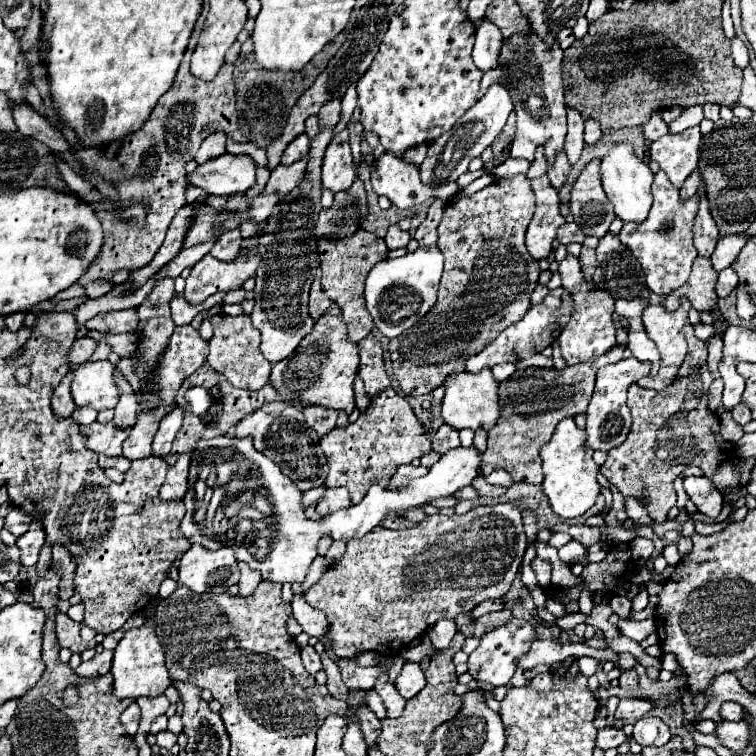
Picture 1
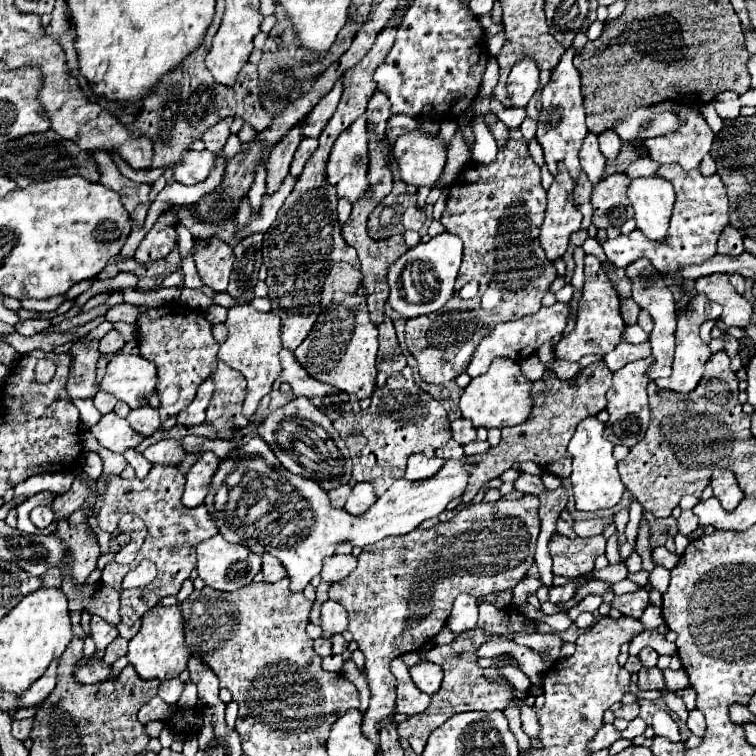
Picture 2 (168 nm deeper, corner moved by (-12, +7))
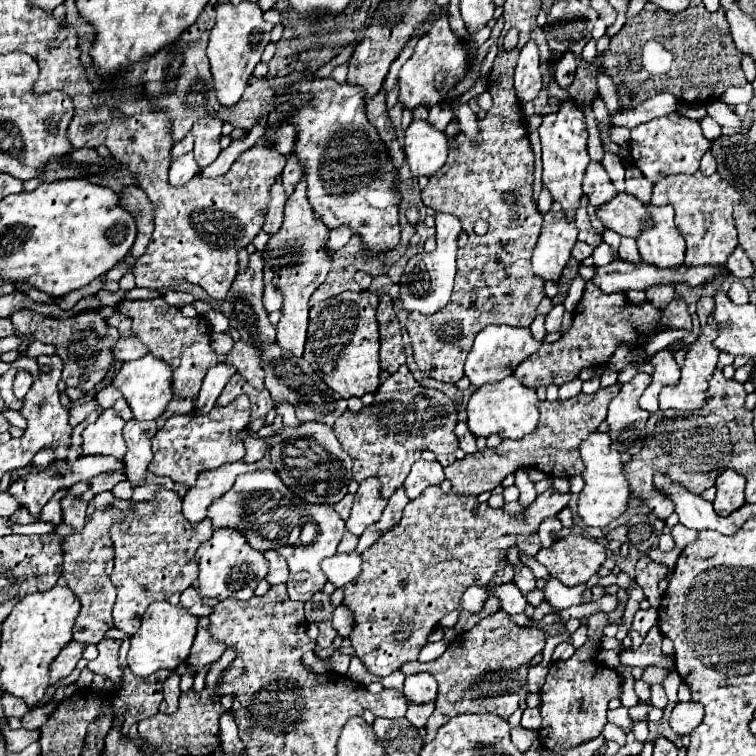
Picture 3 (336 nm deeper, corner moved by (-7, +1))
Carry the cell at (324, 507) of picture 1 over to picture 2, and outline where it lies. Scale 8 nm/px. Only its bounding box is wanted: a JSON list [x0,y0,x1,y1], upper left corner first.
[344,483,376,515]

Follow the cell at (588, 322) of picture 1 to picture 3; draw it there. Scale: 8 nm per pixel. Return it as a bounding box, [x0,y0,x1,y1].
[515,281,693,389]

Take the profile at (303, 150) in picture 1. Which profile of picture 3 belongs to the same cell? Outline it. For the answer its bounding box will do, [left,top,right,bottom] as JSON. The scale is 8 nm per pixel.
[281,155,303,195]

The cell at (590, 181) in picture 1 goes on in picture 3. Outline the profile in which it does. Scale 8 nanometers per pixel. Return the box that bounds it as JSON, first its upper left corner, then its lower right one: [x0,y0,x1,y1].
[597,193,651,239]

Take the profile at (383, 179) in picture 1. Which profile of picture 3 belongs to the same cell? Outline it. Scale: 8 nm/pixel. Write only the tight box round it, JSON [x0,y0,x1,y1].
[405,121,447,175]

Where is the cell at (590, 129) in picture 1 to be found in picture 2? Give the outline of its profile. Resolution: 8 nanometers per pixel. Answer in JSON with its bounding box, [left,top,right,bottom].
[598,129,620,159]

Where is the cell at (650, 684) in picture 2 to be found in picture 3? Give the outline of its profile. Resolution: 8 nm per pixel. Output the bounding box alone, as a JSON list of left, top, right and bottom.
[649,685,669,707]

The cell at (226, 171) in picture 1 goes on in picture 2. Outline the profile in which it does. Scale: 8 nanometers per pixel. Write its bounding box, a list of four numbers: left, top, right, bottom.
[174,151,218,185]

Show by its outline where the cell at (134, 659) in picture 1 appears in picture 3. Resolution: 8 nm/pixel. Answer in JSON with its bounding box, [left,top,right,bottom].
[127,601,199,677]

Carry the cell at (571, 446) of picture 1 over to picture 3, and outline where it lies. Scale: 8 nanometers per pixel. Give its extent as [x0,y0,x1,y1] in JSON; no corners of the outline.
[579,433,631,527]

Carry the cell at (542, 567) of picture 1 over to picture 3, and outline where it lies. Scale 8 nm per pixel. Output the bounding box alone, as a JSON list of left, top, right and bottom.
[535,533,607,587]

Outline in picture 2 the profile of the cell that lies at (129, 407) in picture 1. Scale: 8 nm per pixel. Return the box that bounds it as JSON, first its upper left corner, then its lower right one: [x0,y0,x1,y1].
[126,405,160,437]

